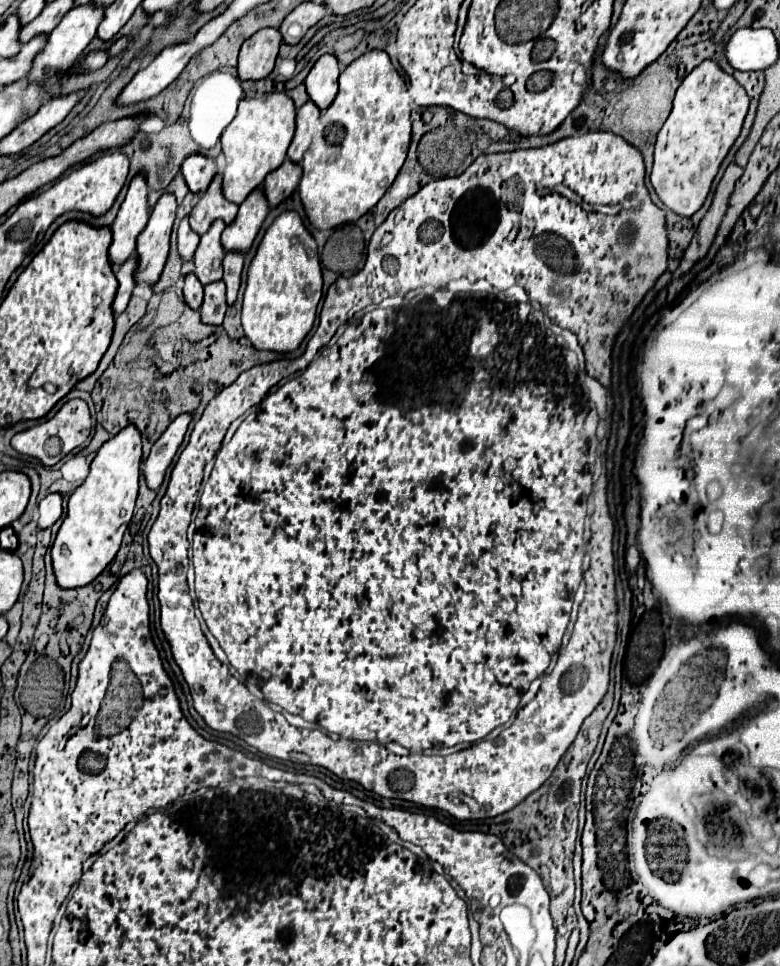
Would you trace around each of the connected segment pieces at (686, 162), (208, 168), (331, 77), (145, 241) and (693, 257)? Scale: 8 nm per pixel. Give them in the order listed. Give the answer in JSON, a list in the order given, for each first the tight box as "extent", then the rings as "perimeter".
[{"extent":[650,60,748,216],"perimeter":[[[704,60],[698,64],[682,81],[677,89],[672,103],[672,110],[668,120],[664,122],[662,130],[658,132],[656,150],[654,150],[654,168],[650,174],[652,186],[658,192],[658,198],[680,216],[692,216],[706,200],[712,180],[728,154],[730,146],[740,134],[742,122],[748,112],[748,94],[746,90],[730,76],[726,74],[718,62]]]},{"extent":[182,156,216,192],"perimeter":[[[190,156],[182,164],[182,176],[192,192],[204,192],[216,174],[216,164],[206,156]]]},{"extent":[306,54,338,108],"perimeter":[[[324,54],[316,60],[314,68],[310,70],[308,78],[306,78],[306,90],[310,100],[318,106],[318,108],[328,108],[338,92],[338,60],[334,54]]]},{"extent":[136,192,176,284],"perimeter":[[[164,192],[152,208],[150,220],[144,232],[138,236],[136,282],[154,284],[160,278],[170,248],[170,232],[176,218],[176,206],[176,196]]]},{"extent":[678,162,742,274],"perimeter":[[[732,162],[732,164],[726,168],[720,184],[716,186],[716,192],[714,192],[714,198],[712,198],[712,206],[708,208],[706,216],[704,216],[702,222],[698,224],[698,234],[696,234],[694,242],[690,244],[690,248],[688,248],[688,250],[684,252],[684,256],[682,256],[682,262],[680,262],[680,266],[678,266],[678,272],[680,272],[680,274],[688,272],[688,270],[692,268],[692,264],[694,264],[696,260],[700,260],[700,258],[708,252],[708,248],[710,248],[710,244],[712,244],[712,240],[714,240],[714,234],[716,234],[716,230],[718,230],[718,226],[720,226],[720,220],[722,220],[722,216],[724,216],[724,212],[726,212],[728,198],[730,198],[730,194],[732,194],[732,190],[734,190],[734,184],[736,184],[736,180],[738,180],[740,176],[742,176],[742,168]]]}]

